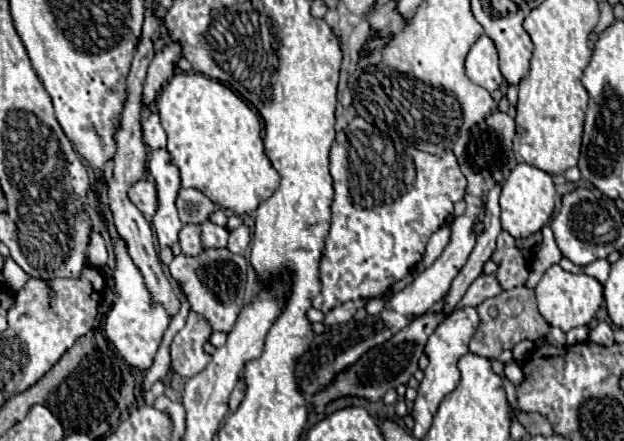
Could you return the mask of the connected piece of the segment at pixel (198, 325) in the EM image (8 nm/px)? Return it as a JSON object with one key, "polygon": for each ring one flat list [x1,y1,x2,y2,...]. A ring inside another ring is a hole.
{"polygon":[[189,312,183,330,175,334,171,344,171,368,175,374,191,378,209,364,209,354,205,356,203,344,211,334,213,328,201,314]]}

